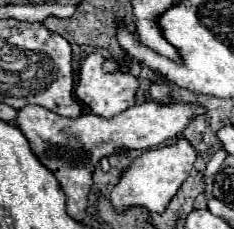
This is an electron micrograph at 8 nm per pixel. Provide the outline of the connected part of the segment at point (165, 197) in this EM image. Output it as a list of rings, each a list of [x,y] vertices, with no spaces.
[[[181,139],[171,147],[163,147],[159,151],[147,151],[143,153],[139,159],[135,159],[135,163],[123,173],[119,185],[113,187],[111,191],[111,203],[121,211],[129,205],[143,205],[149,211],[163,211],[167,207],[167,203],[171,201],[171,197],[177,193],[179,185],[185,181],[185,177],[191,171],[191,165],[195,161],[195,151],[193,147]]]

